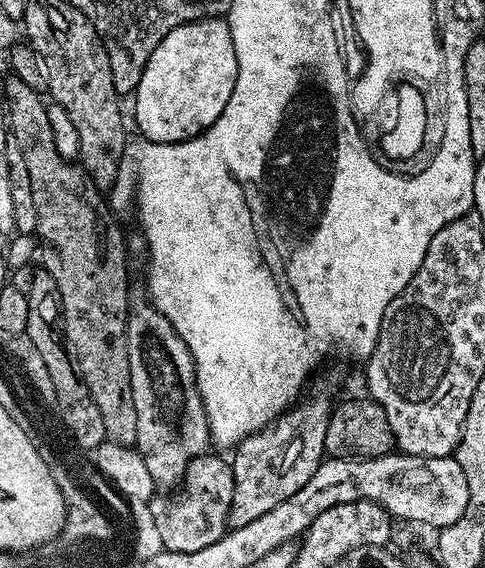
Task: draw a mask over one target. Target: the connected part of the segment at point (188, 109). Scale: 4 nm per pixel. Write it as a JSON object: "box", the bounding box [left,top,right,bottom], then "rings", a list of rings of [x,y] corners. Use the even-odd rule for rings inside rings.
{"box":[134,18,238,143],"rings":[[[227,18],[195,19],[193,23],[178,25],[178,29],[166,33],[158,49],[150,53],[142,81],[136,86],[134,100],[139,134],[156,143],[181,143],[204,134],[204,130],[218,121],[222,109],[226,109],[226,101],[230,101],[230,93],[234,93],[234,81],[238,81],[238,57],[234,53]]]}

